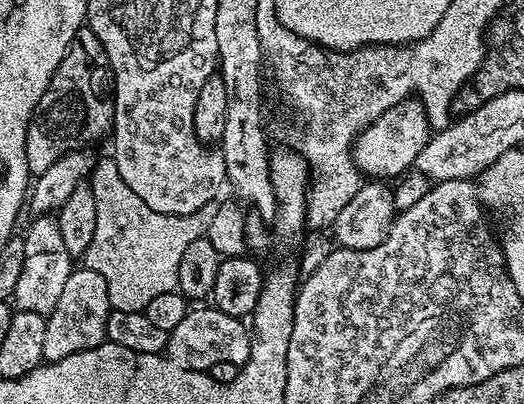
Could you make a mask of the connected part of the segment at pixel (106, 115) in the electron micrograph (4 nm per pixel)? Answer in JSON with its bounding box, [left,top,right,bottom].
[25,25,113,176]

